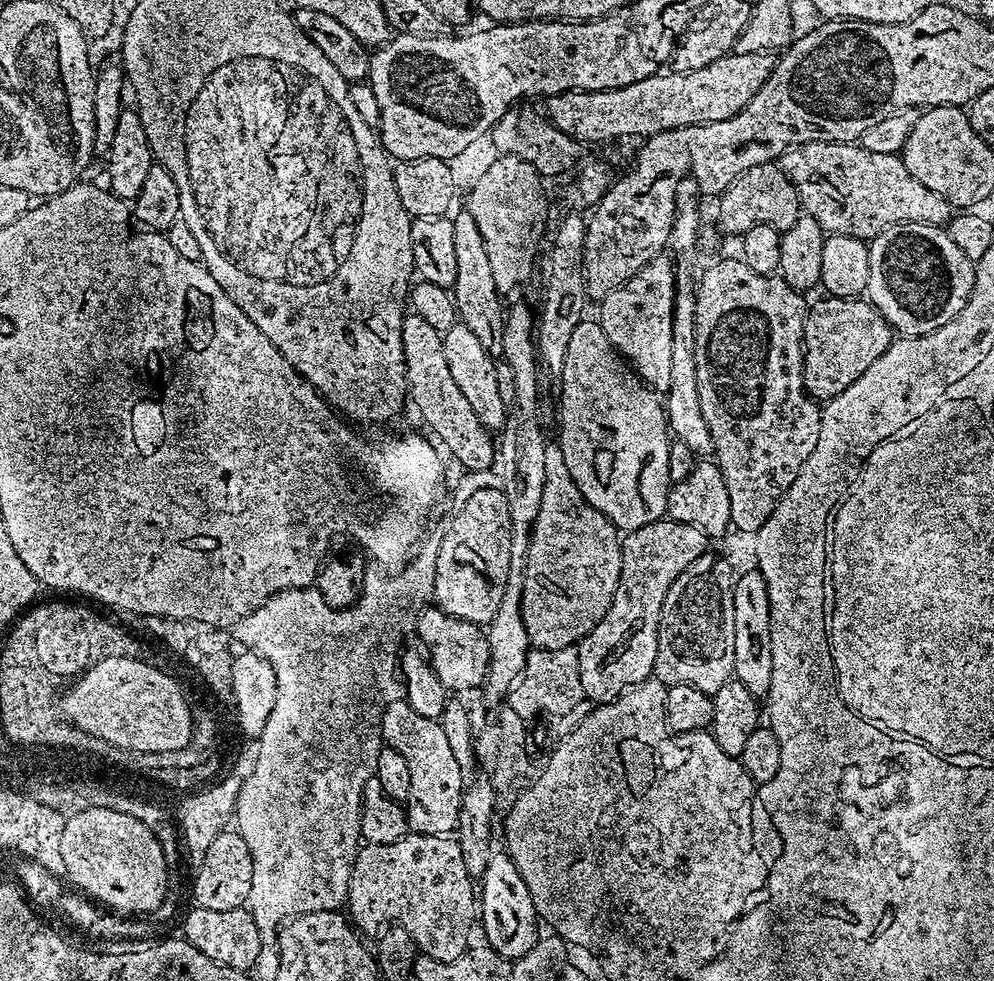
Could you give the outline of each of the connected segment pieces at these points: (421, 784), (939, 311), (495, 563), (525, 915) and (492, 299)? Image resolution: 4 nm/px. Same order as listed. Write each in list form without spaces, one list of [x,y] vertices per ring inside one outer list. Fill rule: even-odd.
[[[401,698],[384,707],[380,716],[380,738],[385,745],[397,748],[410,766],[410,798],[406,801],[409,829],[421,836],[455,833],[460,823],[466,777],[458,768],[441,721],[418,714],[407,699]]]
[[[895,224],[872,237],[868,244],[868,253],[870,254],[870,282],[866,293],[867,299],[884,315],[886,322],[901,337],[925,336],[942,326],[946,326],[946,322],[953,320],[968,305],[968,300],[972,297],[976,281],[976,264],[970,258],[966,258],[966,250],[960,249],[958,242],[954,242],[954,238],[950,238],[950,234],[943,227],[934,224]]]
[[[476,488],[464,500],[464,505],[452,516],[444,537],[438,540],[440,549],[436,559],[435,603],[451,616],[473,622],[487,622],[498,614],[506,578],[510,578],[510,502],[507,491],[500,488]]]
[[[493,851],[480,885],[480,924],[484,926],[487,945],[492,951],[509,962],[515,962],[533,949],[540,939],[540,919],[530,890],[522,879],[518,866],[507,851]]]
[[[461,210],[454,218],[454,247],[458,257],[458,278],[454,285],[454,295],[459,323],[465,324],[472,334],[477,335],[486,354],[494,358],[503,357],[502,334],[506,304],[500,301],[502,290],[496,284],[494,266],[490,266],[490,254],[486,254],[478,222],[467,210]]]

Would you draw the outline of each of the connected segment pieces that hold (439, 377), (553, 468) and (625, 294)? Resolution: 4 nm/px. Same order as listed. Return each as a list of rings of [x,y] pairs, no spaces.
[[[408,314],[404,317],[402,326],[402,344],[404,346],[404,365],[408,370],[408,391],[411,403],[416,403],[416,408],[420,411],[420,416],[432,427],[431,435],[435,437],[441,445],[448,447],[448,452],[464,468],[469,468],[472,472],[484,472],[492,463],[498,460],[498,444],[493,433],[488,428],[480,424],[478,414],[470,407],[470,401],[464,397],[462,390],[454,383],[454,377],[450,375],[450,366],[446,363],[446,346],[441,329],[430,326],[426,318],[415,314]]]
[[[559,450],[549,451],[548,457],[546,458],[546,490],[542,490],[542,510],[539,511],[536,524],[532,528],[532,541],[528,547],[528,566],[524,571],[524,594],[523,602],[521,604],[524,625],[526,626],[526,632],[528,634],[528,643],[533,649],[554,651],[562,650],[563,647],[579,645],[583,636],[587,636],[588,631],[604,617],[606,610],[612,604],[614,590],[618,586],[618,578],[620,577],[620,571],[622,570],[622,554],[620,553],[621,543],[622,536],[618,529],[616,529],[601,512],[594,510],[594,506],[590,506],[586,502],[586,498],[582,498],[582,494],[578,490],[574,478],[570,478],[570,470],[564,461],[564,453]]]
[[[664,258],[651,260],[614,294],[599,301],[598,323],[617,352],[632,365],[637,376],[657,393],[667,393],[672,375],[672,310],[676,302],[676,272]]]

